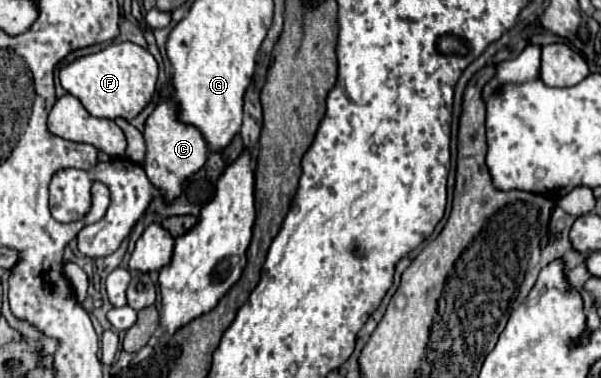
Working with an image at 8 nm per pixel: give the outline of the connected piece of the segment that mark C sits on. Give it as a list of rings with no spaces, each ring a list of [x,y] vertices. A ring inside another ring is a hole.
[[[167,87],[161,93],[161,101],[157,109],[151,113],[151,117],[147,119],[145,131],[143,131],[145,143],[147,143],[147,157],[145,157],[143,169],[149,181],[155,185],[155,189],[163,191],[163,199],[167,203],[179,197],[183,179],[189,179],[193,173],[197,173],[205,165],[205,159],[207,159],[205,139],[201,137],[201,133],[197,133],[193,125],[185,125],[177,121],[177,107],[173,105],[173,101],[169,101],[169,89],[171,87]],[[155,163],[157,163],[157,169],[155,169]]]

